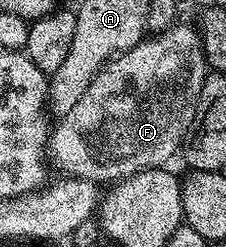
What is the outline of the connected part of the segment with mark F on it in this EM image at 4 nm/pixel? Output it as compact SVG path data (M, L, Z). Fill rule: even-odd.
M176 25L158 37L144 38L131 51L108 60L102 70L96 72L81 101L73 105L69 113L61 115L59 125L53 129L54 159L56 157L67 170L64 172L68 176L91 179L100 185L122 181L139 171L162 168L166 164L163 162L177 155L186 140L195 116L197 97L208 74L207 59L194 26Z

